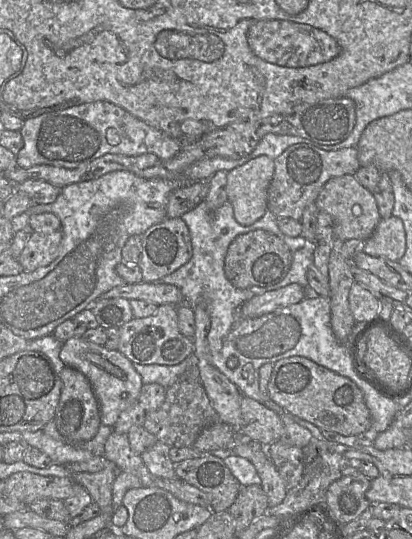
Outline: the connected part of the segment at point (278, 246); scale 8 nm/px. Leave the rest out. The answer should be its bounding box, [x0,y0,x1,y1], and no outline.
[224,229,293,290]

